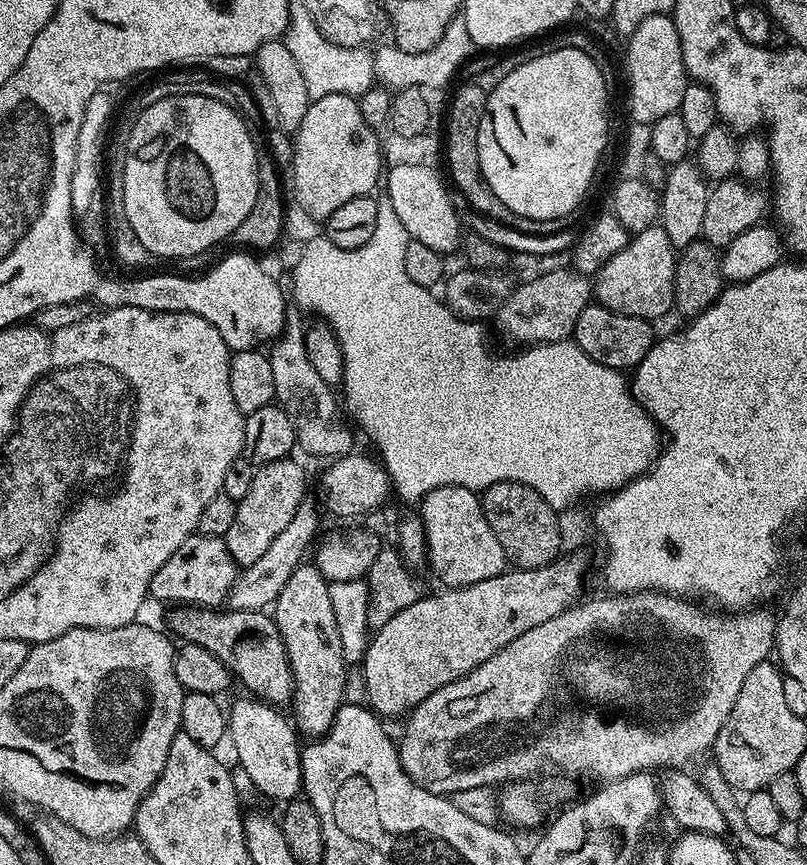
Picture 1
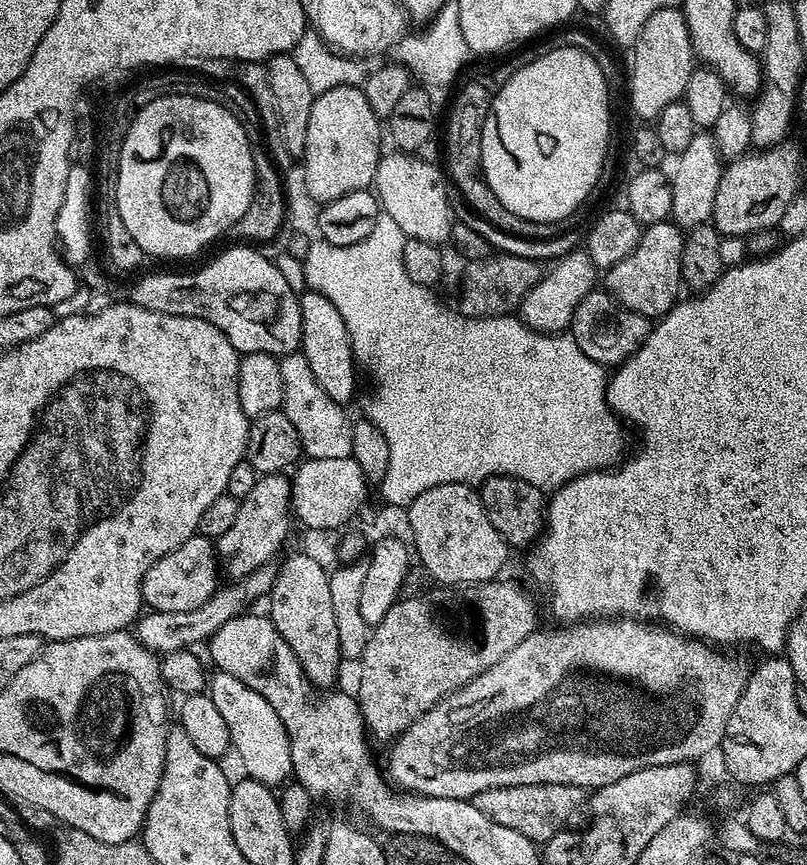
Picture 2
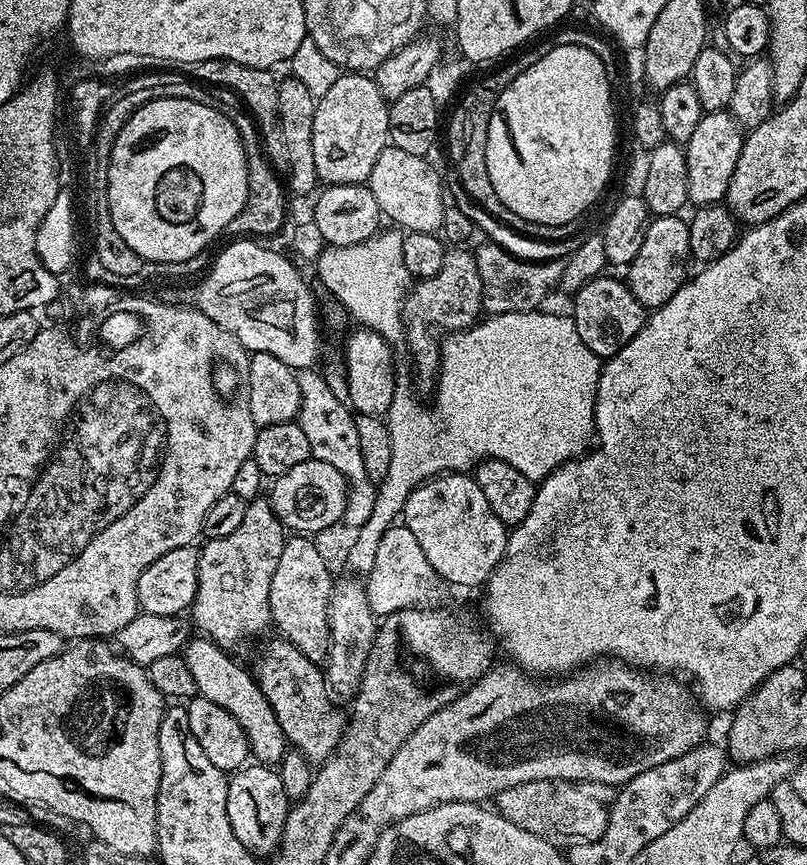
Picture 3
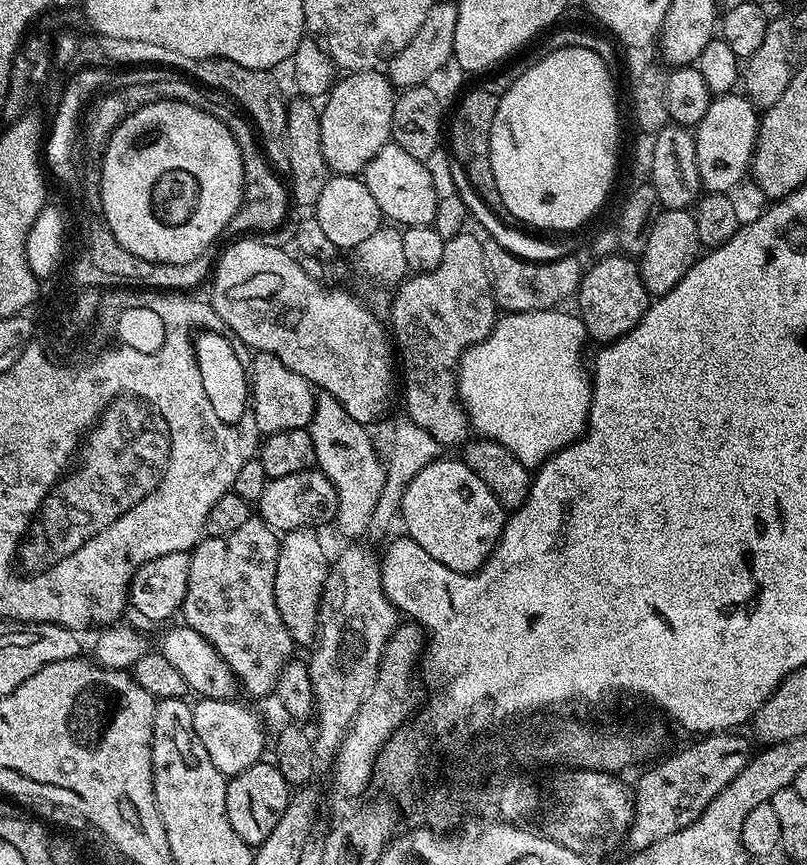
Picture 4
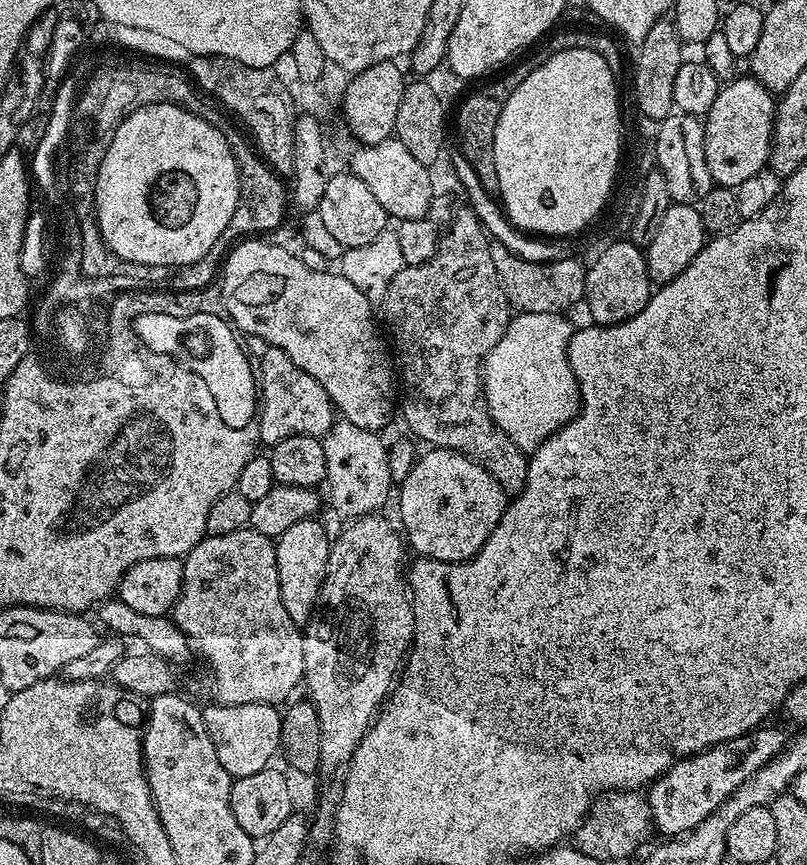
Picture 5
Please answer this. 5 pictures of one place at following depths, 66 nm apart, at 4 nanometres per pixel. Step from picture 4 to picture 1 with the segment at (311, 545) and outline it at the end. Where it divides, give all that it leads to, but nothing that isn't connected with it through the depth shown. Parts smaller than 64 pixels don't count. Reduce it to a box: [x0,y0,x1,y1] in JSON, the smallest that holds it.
[274,563,350,738]

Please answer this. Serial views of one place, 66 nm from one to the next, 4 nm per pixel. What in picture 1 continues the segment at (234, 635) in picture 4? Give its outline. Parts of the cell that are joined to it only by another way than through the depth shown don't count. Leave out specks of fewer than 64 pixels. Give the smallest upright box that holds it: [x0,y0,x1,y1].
[223,458,305,566]

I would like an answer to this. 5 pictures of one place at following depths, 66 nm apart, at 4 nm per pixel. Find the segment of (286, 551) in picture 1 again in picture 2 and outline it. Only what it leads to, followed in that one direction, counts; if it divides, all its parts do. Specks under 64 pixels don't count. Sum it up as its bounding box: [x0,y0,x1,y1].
[134,563,277,654]

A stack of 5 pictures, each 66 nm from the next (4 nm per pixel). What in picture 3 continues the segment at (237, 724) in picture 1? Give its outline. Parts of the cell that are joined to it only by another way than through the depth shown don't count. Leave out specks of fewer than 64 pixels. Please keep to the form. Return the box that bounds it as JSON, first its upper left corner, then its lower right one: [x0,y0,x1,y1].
[182,638,286,766]

